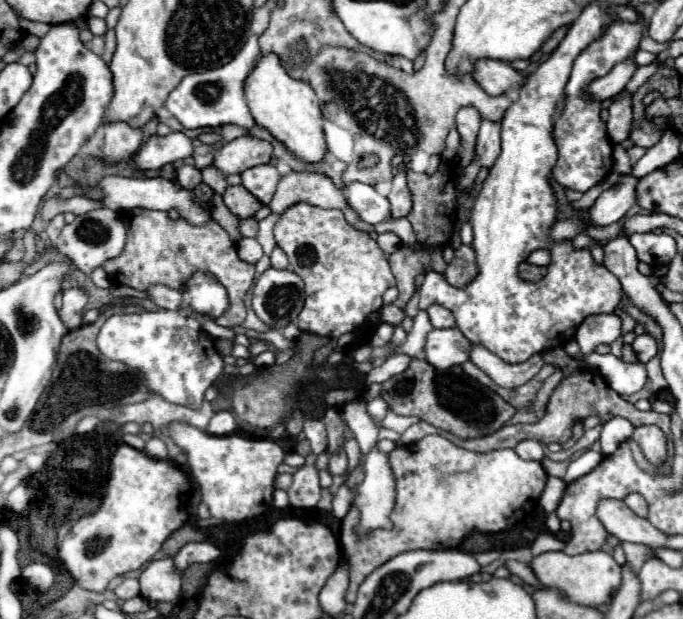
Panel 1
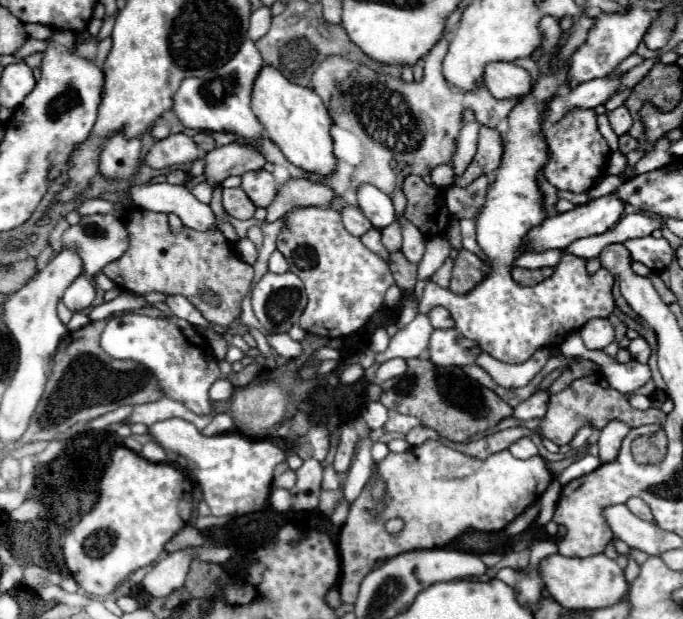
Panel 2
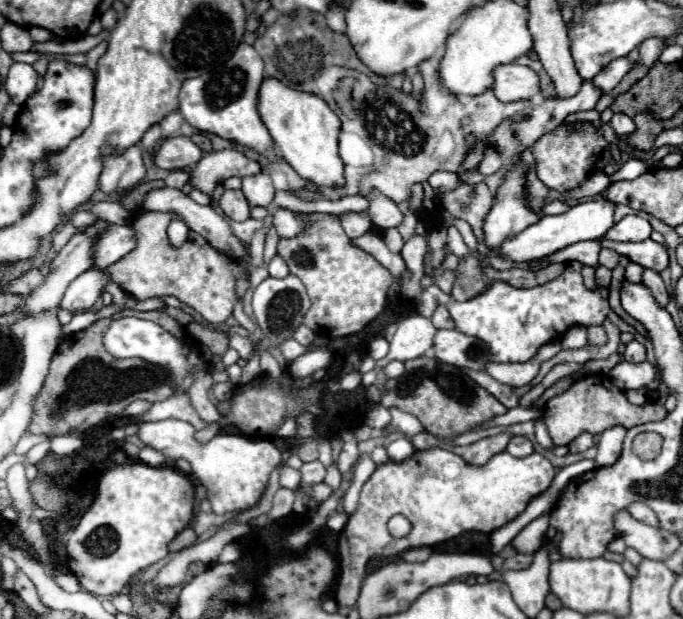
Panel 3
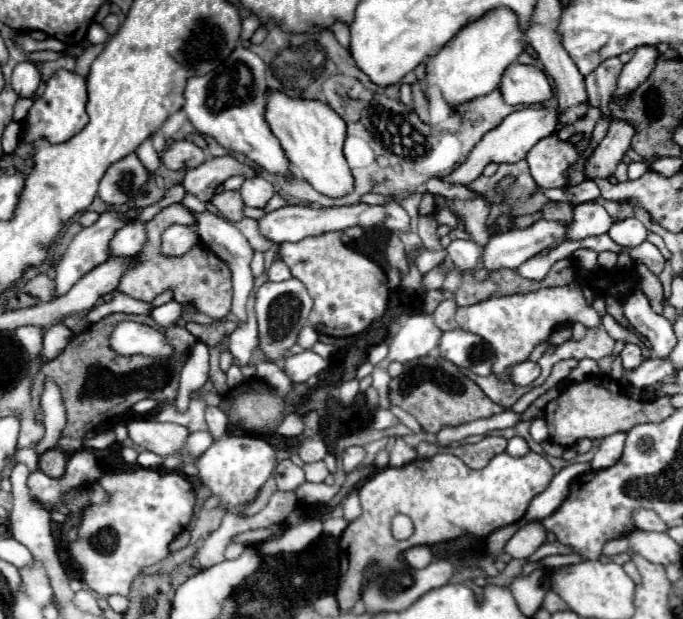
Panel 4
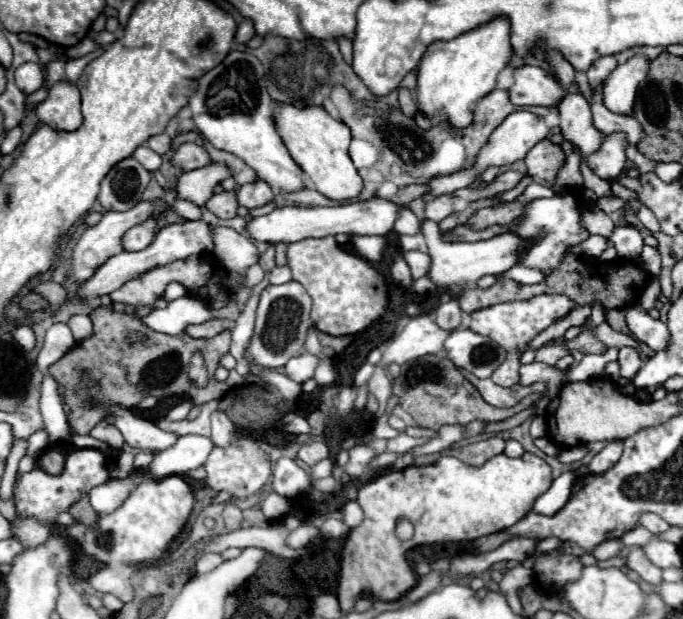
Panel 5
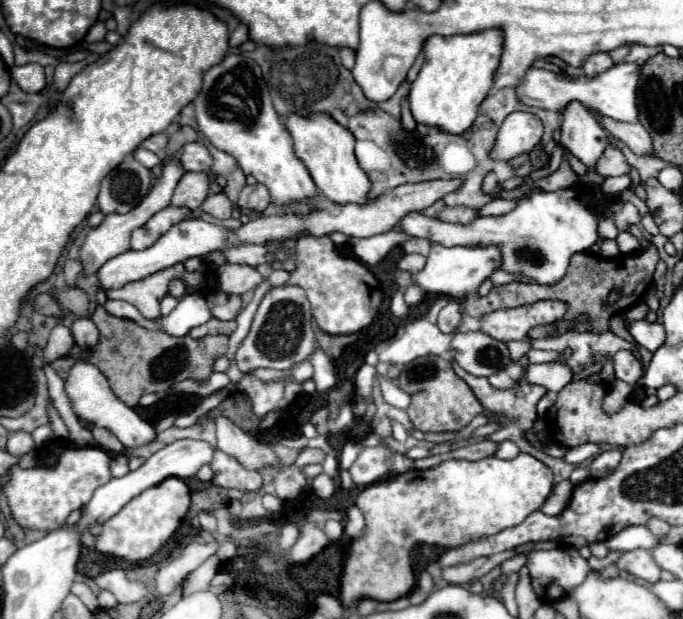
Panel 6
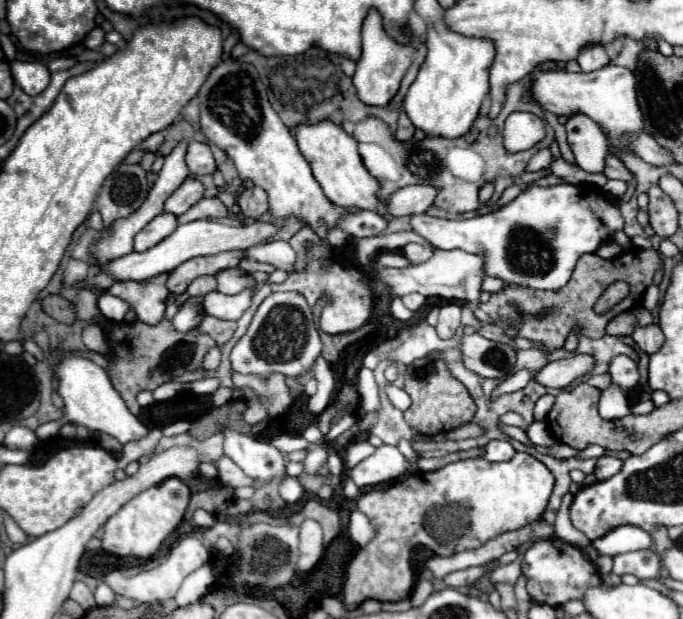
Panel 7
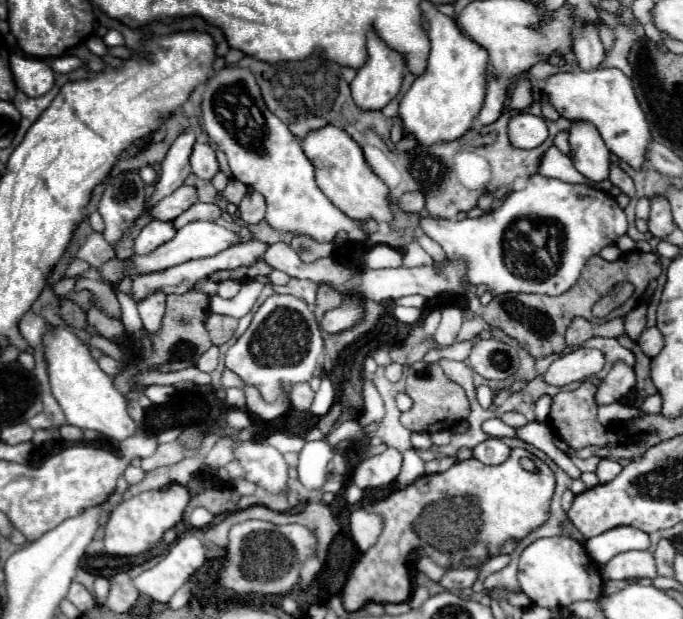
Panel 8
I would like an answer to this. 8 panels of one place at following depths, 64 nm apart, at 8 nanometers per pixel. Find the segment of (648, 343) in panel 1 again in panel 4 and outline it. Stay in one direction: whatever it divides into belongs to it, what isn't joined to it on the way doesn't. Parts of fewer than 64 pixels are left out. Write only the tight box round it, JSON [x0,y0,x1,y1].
[620,344,644,368]

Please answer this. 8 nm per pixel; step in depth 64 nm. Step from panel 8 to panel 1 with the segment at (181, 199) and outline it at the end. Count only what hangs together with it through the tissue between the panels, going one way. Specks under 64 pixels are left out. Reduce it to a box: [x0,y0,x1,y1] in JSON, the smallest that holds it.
[214,136,272,174]

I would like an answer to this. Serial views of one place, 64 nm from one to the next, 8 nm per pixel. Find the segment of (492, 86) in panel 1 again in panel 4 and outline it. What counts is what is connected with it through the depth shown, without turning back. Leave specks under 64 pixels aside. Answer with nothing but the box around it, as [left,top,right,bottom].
[500,64,552,104]

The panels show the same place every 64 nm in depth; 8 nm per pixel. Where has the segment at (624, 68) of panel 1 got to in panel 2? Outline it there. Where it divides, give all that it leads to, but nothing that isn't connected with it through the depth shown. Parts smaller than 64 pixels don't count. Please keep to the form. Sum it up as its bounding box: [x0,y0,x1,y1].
[546,76,620,124]

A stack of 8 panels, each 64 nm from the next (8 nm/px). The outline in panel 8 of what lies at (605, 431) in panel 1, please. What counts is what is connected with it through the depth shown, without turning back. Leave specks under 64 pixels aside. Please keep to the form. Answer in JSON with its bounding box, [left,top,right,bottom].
[596,458,622,484]

